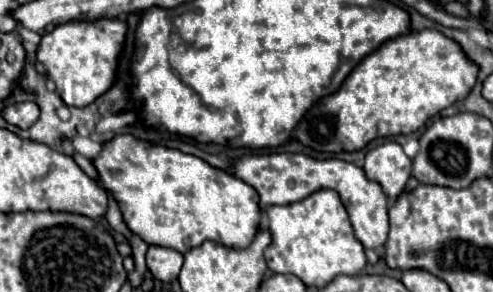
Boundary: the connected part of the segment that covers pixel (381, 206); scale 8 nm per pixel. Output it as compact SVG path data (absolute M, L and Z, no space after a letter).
M275 153L275 155L251 155L251 157L241 157L231 173L251 187L257 189L259 193L259 205L261 209L267 209L271 205L289 205L295 201L301 201L303 197L319 191L319 189L335 189L349 213L349 221L353 227L355 239L365 247L365 249L381 249L387 241L389 233L389 217L387 217L387 197L375 185L369 181L363 173L361 167L341 161L341 159L313 159L303 153Z

